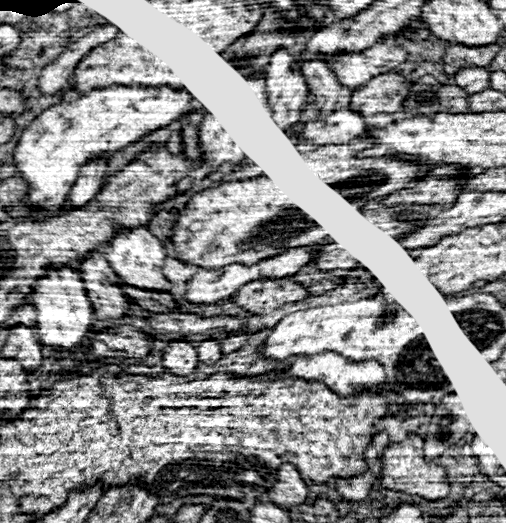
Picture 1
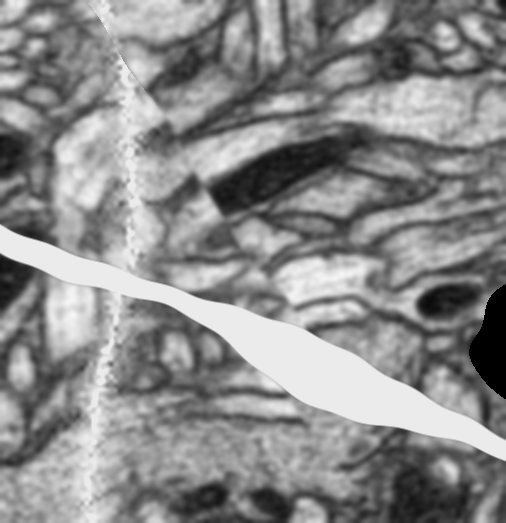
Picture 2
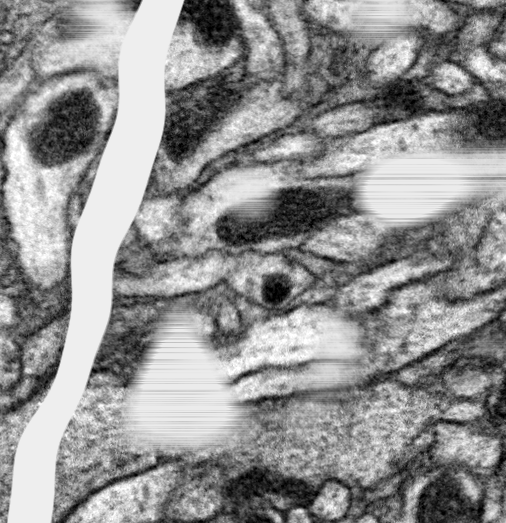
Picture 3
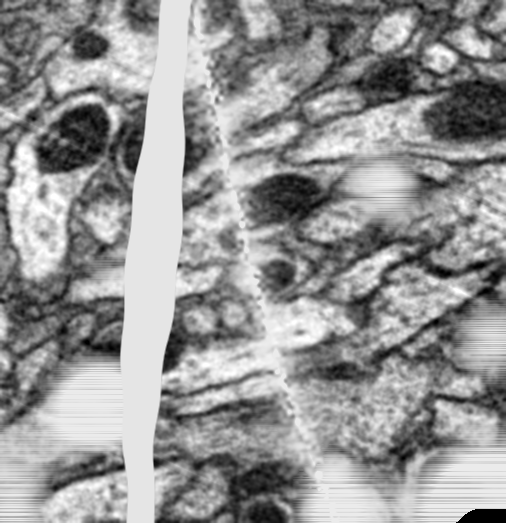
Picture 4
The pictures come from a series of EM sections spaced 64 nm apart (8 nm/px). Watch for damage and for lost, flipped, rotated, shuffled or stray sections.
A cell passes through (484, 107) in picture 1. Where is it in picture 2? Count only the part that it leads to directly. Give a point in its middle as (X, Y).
(467, 58)

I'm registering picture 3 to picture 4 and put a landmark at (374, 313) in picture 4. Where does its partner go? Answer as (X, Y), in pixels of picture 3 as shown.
(370, 332)

